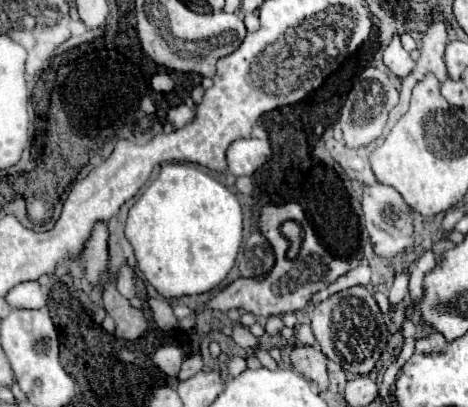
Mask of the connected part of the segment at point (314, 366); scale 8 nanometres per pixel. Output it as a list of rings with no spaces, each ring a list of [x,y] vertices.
[[[296,346],[290,352],[290,362],[292,366],[302,372],[308,380],[316,382],[320,390],[328,388],[328,376],[326,376],[326,356],[316,350],[316,348],[306,348],[306,346]]]

